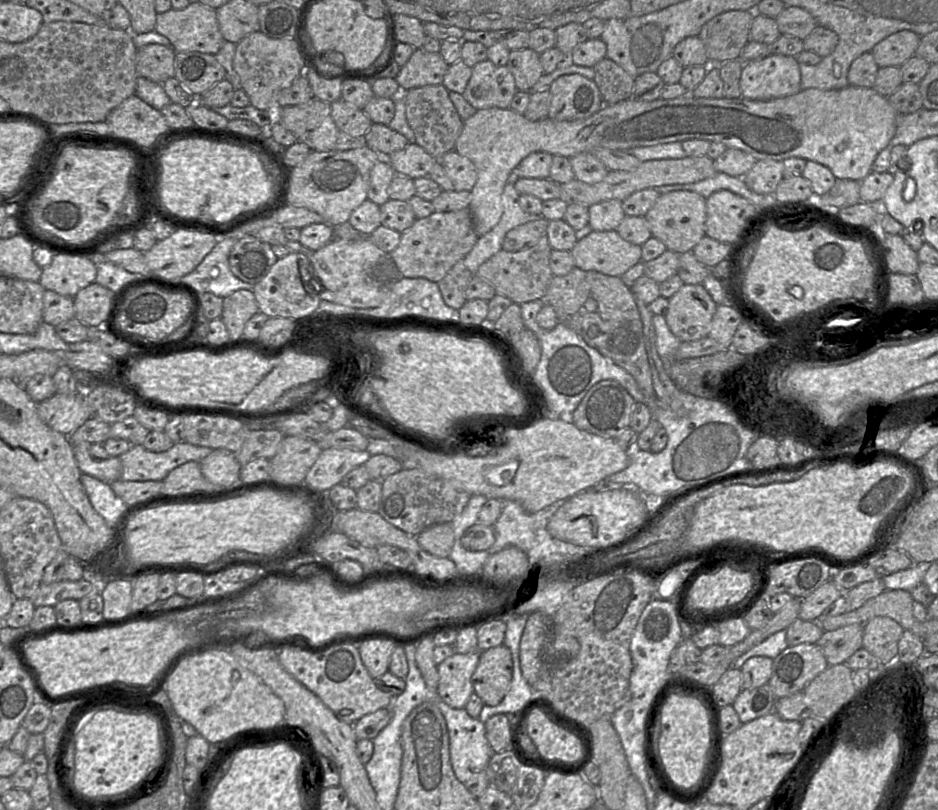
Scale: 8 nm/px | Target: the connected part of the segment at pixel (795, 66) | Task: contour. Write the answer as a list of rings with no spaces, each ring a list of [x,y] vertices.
[[[769,55],[743,64],[740,91],[745,99],[771,100],[801,90],[800,63],[796,57]]]

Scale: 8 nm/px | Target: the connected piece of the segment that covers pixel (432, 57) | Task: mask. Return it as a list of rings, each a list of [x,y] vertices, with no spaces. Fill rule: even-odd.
[[[415,49],[409,60],[401,67],[396,81],[401,92],[425,85],[440,85],[448,67],[440,53]]]

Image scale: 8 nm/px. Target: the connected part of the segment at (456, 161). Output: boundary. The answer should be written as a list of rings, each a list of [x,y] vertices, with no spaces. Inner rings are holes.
[[[450,151],[439,160],[441,166],[451,180],[454,191],[471,191],[477,180],[477,173],[472,162],[458,154]]]

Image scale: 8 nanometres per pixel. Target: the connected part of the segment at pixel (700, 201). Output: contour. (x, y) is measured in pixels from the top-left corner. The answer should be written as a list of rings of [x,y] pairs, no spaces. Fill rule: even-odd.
[[[692,191],[661,193],[644,217],[652,236],[659,239],[668,250],[679,255],[691,252],[706,236],[706,198]]]

